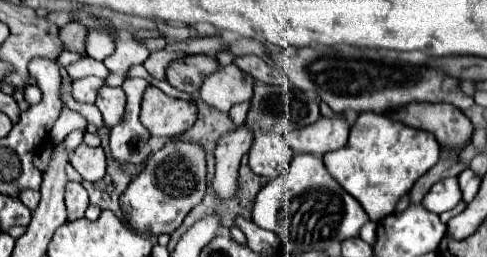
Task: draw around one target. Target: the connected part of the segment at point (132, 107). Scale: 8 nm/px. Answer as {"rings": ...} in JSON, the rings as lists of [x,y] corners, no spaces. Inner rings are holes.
{"rings":[[[125,79],[123,91],[127,95],[125,115],[111,129],[111,153],[121,163],[141,163],[149,157],[149,133],[139,121],[139,107],[147,79]]]}

